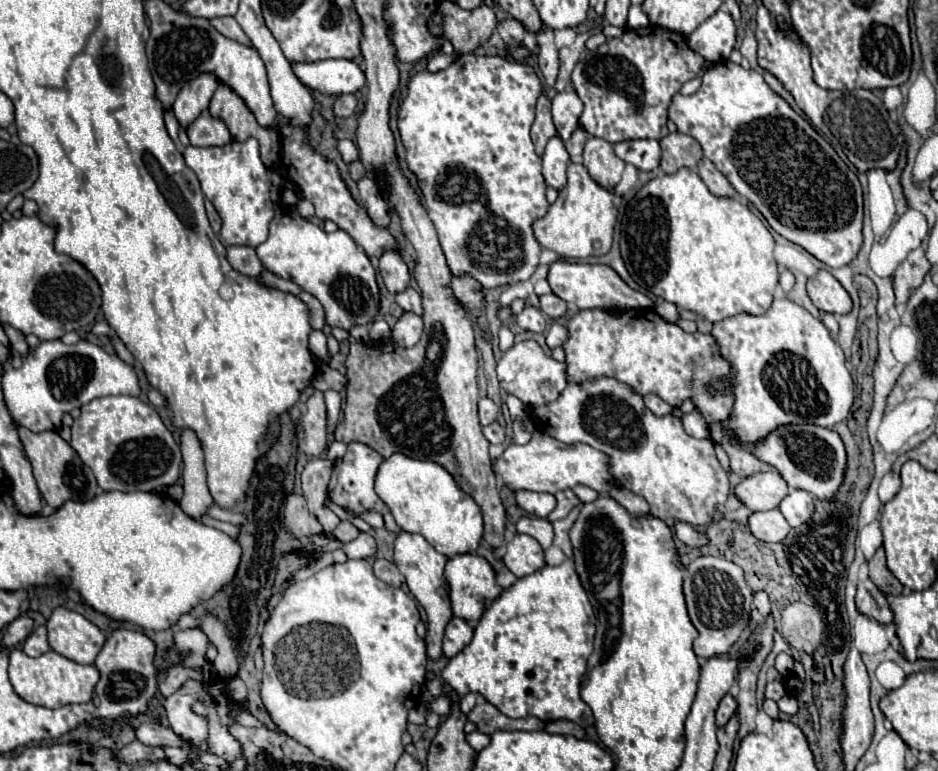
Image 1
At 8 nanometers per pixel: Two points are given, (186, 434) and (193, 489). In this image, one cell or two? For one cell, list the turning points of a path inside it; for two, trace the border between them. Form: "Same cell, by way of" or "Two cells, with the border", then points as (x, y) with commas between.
Same cell, by way of (192, 462)

